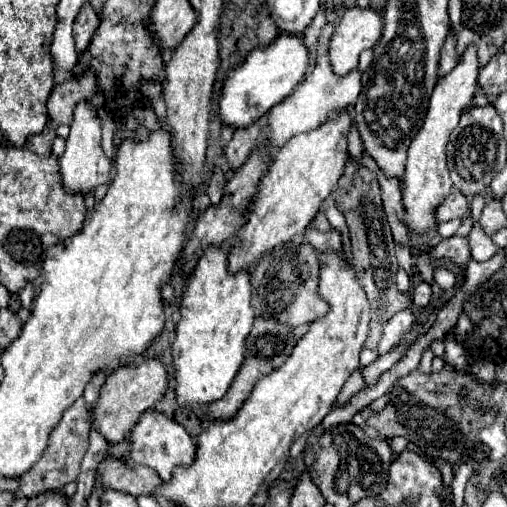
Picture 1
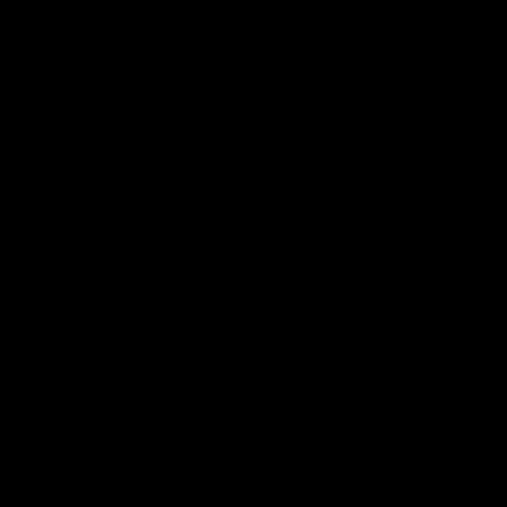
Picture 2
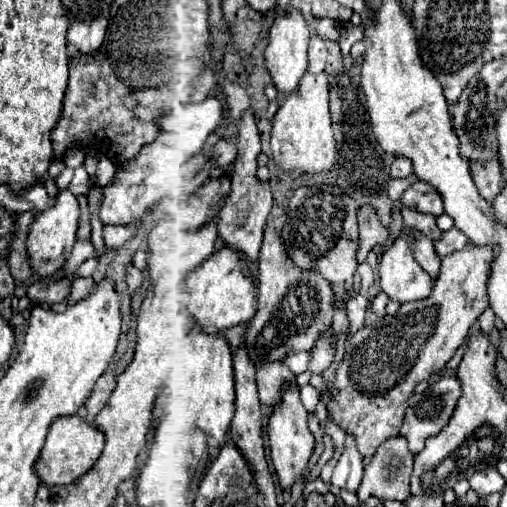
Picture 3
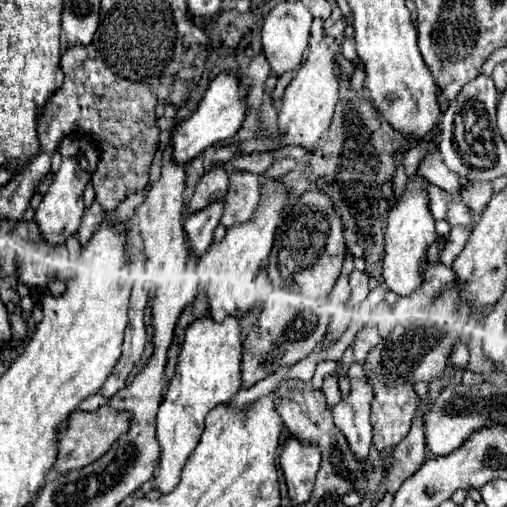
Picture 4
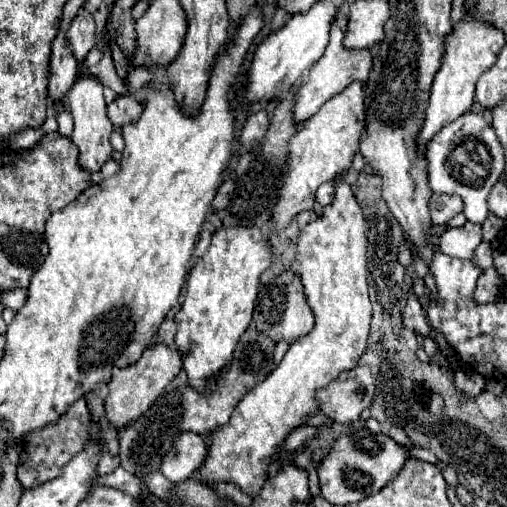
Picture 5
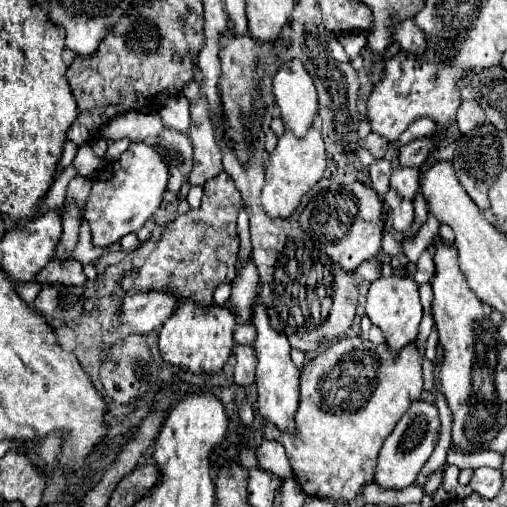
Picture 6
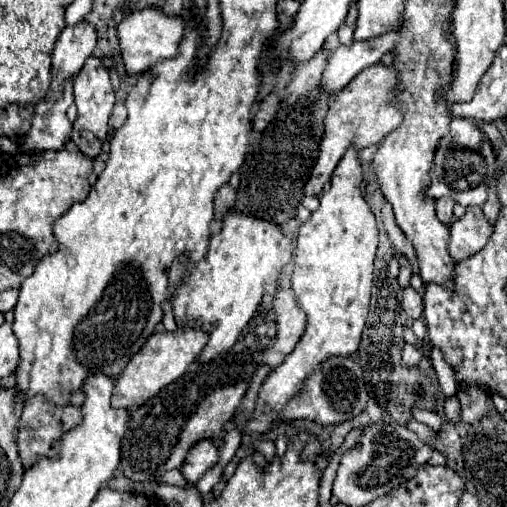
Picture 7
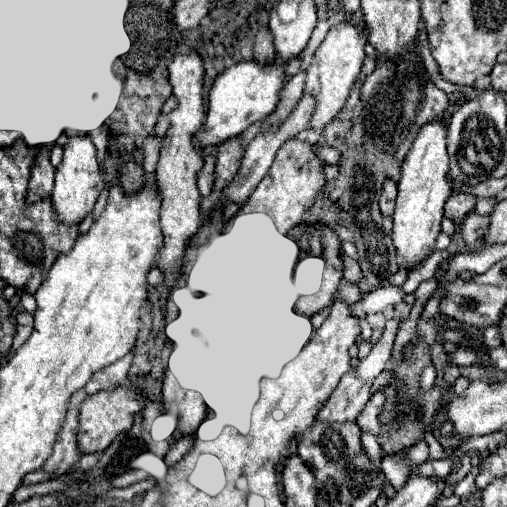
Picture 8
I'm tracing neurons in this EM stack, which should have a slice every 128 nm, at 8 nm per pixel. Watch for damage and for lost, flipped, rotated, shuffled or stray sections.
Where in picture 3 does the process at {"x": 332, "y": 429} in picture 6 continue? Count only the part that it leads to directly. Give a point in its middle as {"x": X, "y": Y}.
{"x": 382, "y": 364}

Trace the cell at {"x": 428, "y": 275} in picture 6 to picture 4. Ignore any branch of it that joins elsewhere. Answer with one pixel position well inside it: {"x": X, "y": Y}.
{"x": 458, "y": 237}

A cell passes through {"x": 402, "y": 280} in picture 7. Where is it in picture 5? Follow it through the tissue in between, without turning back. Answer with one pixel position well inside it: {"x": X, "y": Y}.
{"x": 405, "y": 252}

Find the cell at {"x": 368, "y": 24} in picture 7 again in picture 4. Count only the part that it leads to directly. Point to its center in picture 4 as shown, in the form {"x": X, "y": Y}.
{"x": 304, "y": 117}

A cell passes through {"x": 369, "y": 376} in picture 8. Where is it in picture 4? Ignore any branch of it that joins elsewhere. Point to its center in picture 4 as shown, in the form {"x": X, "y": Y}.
{"x": 352, "y": 416}

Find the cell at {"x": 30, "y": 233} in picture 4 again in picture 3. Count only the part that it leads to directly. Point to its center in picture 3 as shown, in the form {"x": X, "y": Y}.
{"x": 52, "y": 293}

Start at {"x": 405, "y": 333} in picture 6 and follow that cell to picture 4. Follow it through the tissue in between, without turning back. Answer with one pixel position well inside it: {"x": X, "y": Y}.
{"x": 411, "y": 229}

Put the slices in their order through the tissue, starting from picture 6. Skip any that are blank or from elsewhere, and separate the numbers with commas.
6, 3, 4, 8, 1, 5, 7

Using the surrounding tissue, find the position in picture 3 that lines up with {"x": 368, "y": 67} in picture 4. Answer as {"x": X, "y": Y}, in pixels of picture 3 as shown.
{"x": 374, "y": 63}

